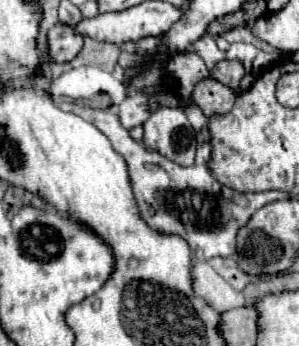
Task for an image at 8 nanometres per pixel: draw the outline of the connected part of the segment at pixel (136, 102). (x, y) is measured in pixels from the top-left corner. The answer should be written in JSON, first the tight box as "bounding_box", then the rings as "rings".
{"bounding_box":[119,91,151,131],"rings":[[[131,91],[119,105],[119,121],[127,131],[137,125],[143,125],[149,119],[149,115],[151,111],[145,103],[145,97],[139,91]]]}

